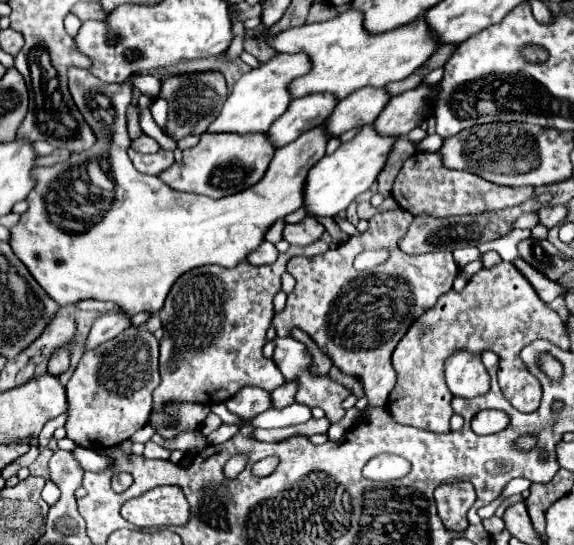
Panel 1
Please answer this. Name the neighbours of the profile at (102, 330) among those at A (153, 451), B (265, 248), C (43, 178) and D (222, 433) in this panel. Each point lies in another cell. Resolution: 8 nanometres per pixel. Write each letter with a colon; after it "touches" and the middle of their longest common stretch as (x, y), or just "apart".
A: apart
B: apart
C: touches (125, 312)
D: apart

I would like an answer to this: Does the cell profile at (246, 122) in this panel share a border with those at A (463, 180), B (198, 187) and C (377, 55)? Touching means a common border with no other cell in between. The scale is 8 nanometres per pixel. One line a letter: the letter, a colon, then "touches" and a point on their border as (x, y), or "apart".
A: apart
B: touches (236, 132)
C: touches (301, 75)

